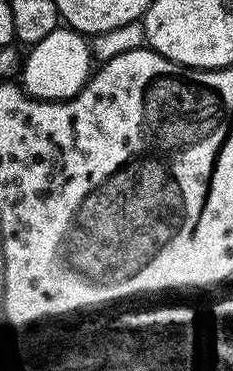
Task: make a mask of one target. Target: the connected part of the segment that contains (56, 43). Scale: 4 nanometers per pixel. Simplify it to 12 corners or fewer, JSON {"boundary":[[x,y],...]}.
{"boundary":[[57,27],[27,52],[22,85],[67,101],[94,69],[89,42]]}

